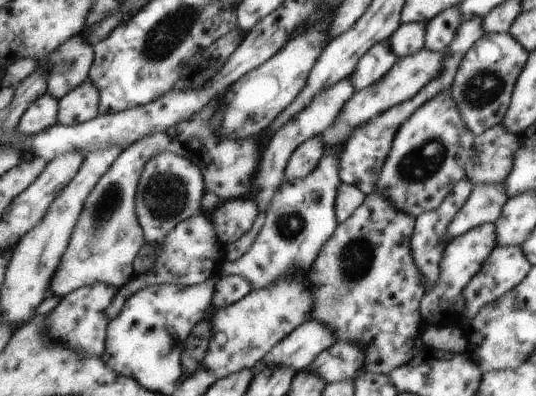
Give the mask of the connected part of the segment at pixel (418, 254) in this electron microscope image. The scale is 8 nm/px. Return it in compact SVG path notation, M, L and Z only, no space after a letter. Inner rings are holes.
M461 179L457 182L455 189L451 191L444 198L443 202L440 202L440 206L433 211L425 211L424 214L419 215L415 218L415 229L412 231L411 237L411 250L412 250L412 260L413 265L419 269L425 283L423 283L424 289L431 289L439 277L439 259L441 259L441 254L443 253L443 248L447 247L447 243L443 241L445 239L445 229L449 225L449 221L453 219L453 215L461 209L461 205L465 203L468 195L471 195L471 188L473 183L467 181L467 179Z

